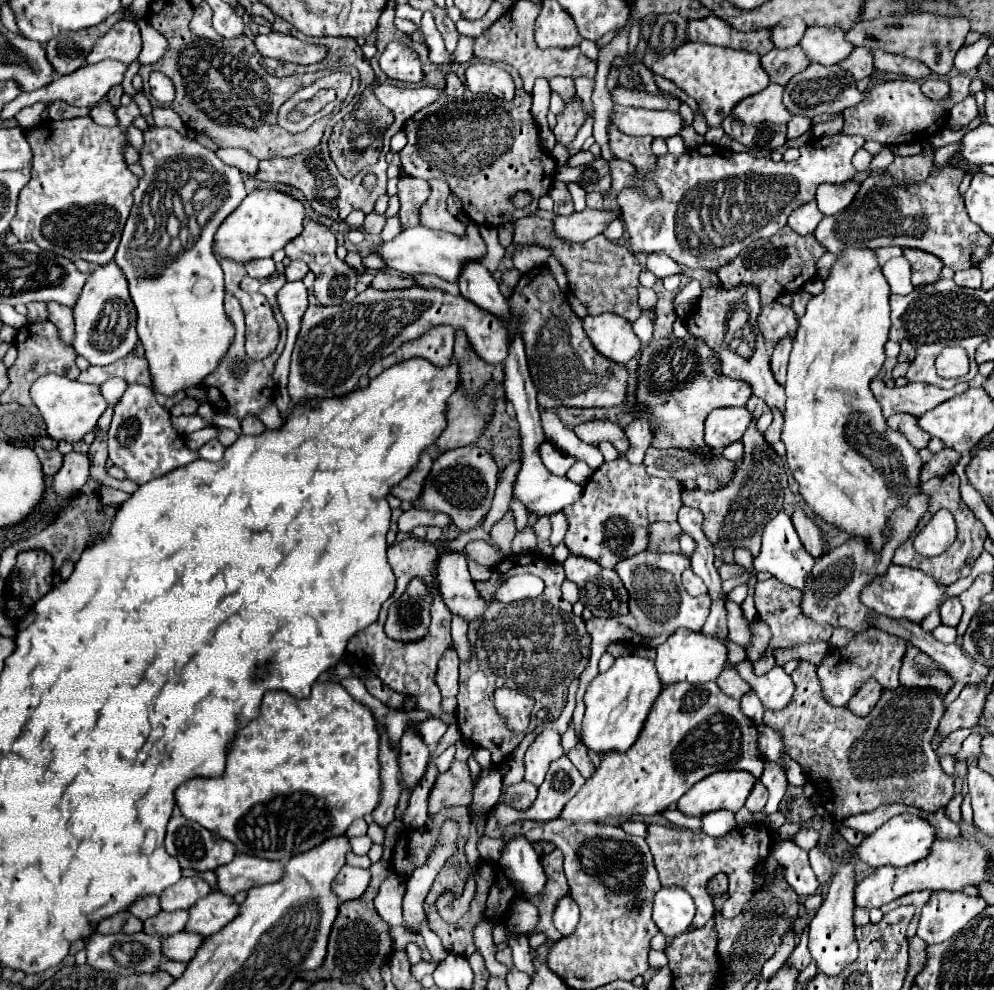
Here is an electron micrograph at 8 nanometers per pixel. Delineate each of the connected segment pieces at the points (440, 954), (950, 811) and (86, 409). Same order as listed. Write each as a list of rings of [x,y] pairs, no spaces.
[[[427,921],[422,922],[419,928],[419,934],[423,937],[426,948],[432,956],[432,960],[434,962],[441,962],[448,956],[449,952],[443,947],[440,938],[428,927]]]
[[[961,793],[958,794],[958,797],[953,797],[950,802],[946,805],[946,813],[948,817],[959,824],[961,820],[961,809],[960,805],[962,803],[963,796]]]
[[[48,374],[44,378],[38,378],[32,386],[32,400],[38,406],[44,422],[46,422],[48,434],[54,440],[66,440],[66,442],[78,442],[84,438],[84,434],[92,432],[96,428],[98,418],[108,408],[108,402],[104,400],[100,386],[74,382],[70,378],[58,376],[58,374]]]

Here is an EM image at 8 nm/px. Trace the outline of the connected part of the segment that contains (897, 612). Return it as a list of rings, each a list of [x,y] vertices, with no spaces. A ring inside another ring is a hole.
[[[890,564],[886,576],[880,578],[880,582],[872,582],[872,586],[868,586],[868,590],[864,590],[864,594],[860,598],[866,606],[874,608],[882,616],[906,618],[910,622],[920,624],[930,612],[938,610],[940,604],[948,598],[946,590],[948,590],[948,586],[938,582],[932,574],[926,574],[918,568],[906,568],[906,566]]]

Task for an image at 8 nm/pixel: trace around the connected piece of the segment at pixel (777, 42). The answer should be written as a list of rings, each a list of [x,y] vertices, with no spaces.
[[[784,18],[784,22],[772,28],[772,42],[776,48],[796,46],[806,32],[806,24],[802,18]]]

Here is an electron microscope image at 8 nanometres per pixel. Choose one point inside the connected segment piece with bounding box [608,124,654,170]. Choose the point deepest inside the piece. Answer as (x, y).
(636, 150)

